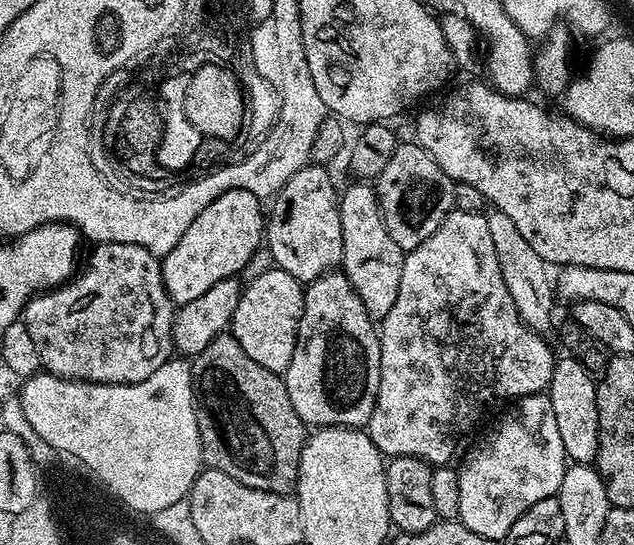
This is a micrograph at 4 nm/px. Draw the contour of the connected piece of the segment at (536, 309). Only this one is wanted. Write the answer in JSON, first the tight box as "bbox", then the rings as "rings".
{"bbox":[486,208,554,335],"rings":[[[492,208],[487,211],[486,221],[490,228],[490,236],[494,240],[494,252],[498,252],[498,264],[502,268],[502,278],[506,280],[506,288],[510,288],[510,296],[514,299],[514,308],[518,308],[518,316],[536,333],[547,335],[552,326],[552,298],[554,299],[554,278],[545,262],[528,241],[518,232],[514,220],[506,216],[506,212]]]}

